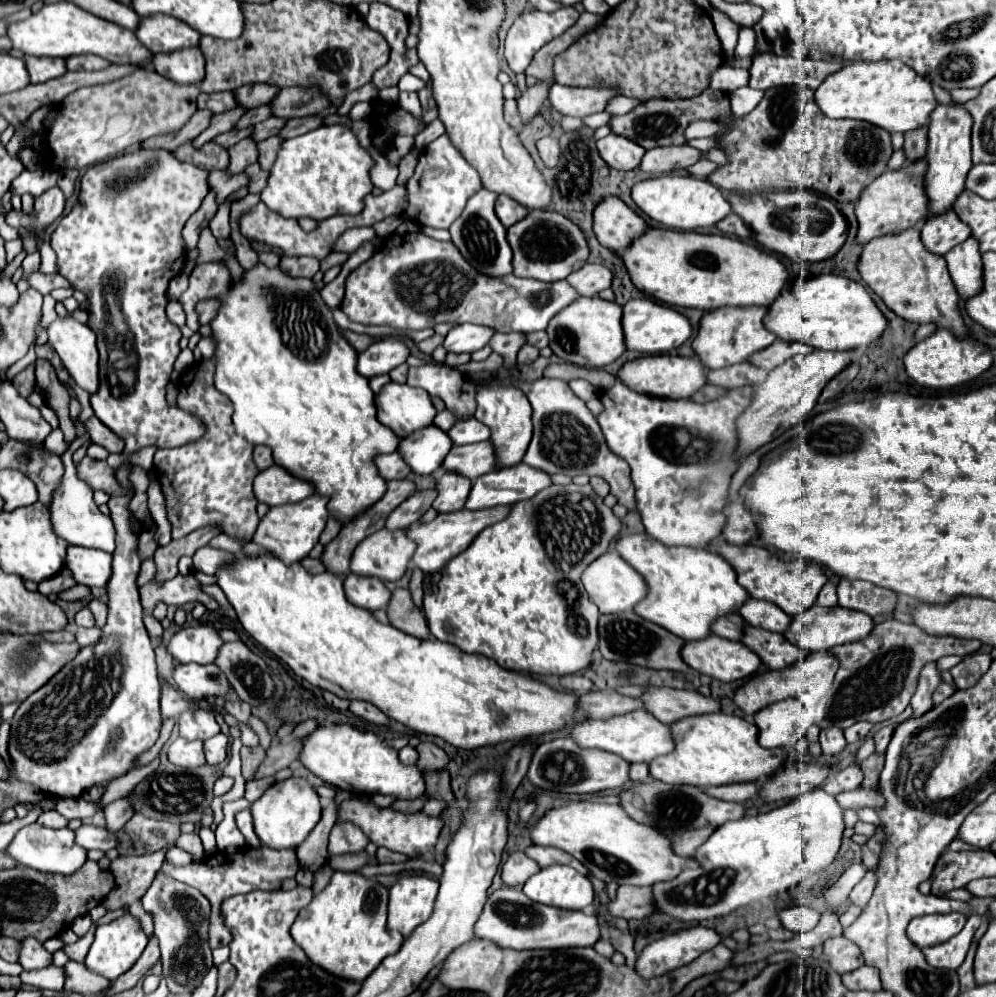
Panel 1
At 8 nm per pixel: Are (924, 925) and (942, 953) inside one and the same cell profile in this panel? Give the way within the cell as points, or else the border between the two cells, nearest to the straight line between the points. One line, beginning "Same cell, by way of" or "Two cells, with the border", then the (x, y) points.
Two cells, with the border (922, 949), (936, 946), (956, 936), (965, 927), (969, 916)

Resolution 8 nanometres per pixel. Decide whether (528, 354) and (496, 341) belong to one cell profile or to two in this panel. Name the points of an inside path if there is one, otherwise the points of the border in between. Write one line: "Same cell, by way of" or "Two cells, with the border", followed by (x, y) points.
Two cells, with the border (516, 365), (517, 354), (526, 343)

